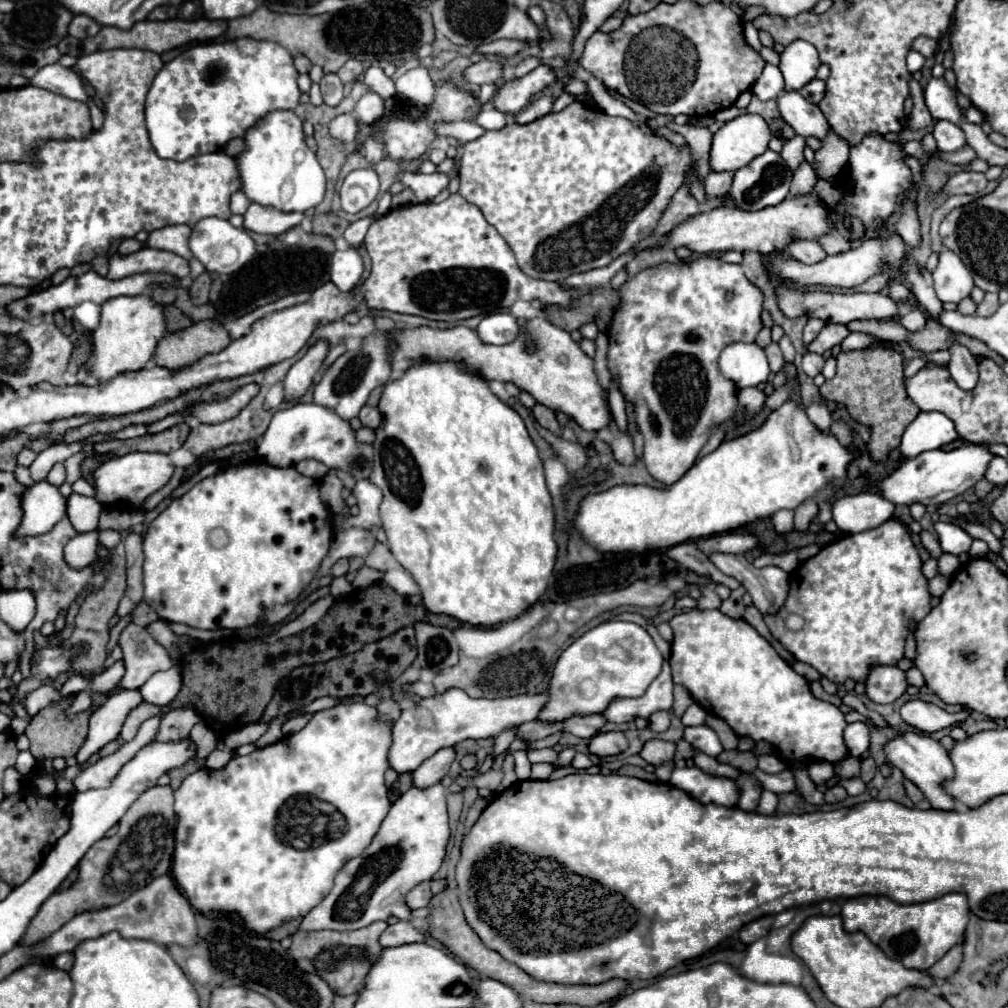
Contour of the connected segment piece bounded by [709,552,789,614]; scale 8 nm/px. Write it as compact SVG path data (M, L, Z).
M711 552L709 560L727 576L739 580L745 590L751 594L755 608L761 614L775 614L787 600L789 574L777 566L755 568L741 554L723 554Z

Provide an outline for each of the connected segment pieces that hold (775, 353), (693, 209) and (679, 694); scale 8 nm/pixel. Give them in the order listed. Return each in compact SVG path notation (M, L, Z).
M772 342L764 350L765 350L767 359L769 361L770 370L773 373L777 373L783 368L785 364L783 354L779 344L776 342Z
M681 186L675 192L675 196L671 198L667 210L663 212L663 216L661 216L661 220L659 220L653 236L665 236L667 232L671 232L671 228L677 228L683 220L699 214L699 210L701 208L699 208L697 200L689 194L687 186Z
M675 684L675 702L673 702L673 712L675 712L675 716L683 716L683 712L687 710L687 706L691 706L693 704L693 698L691 698L691 694L687 692L687 688L683 688L681 684Z

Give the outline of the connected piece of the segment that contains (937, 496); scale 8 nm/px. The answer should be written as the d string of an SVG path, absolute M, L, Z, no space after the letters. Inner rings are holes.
M965 442L959 448L953 448L949 452L929 450L919 454L913 460L905 460L899 470L895 470L889 478L881 480L879 490L881 490L881 496L893 502L895 506L909 506L913 502L919 502L925 506L945 504L951 498L973 488L981 478L985 478L987 464L993 460L993 456L995 454L991 454L983 444L971 444L971 442Z

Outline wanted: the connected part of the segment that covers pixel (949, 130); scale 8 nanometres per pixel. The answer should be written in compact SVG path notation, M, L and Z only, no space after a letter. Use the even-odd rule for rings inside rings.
M939 120L939 122L935 124L933 136L935 136L937 148L939 148L941 152L957 152L957 150L961 150L963 146L967 146L967 136L965 136L965 132L963 132L959 126L955 126L955 124L947 122L947 120Z

